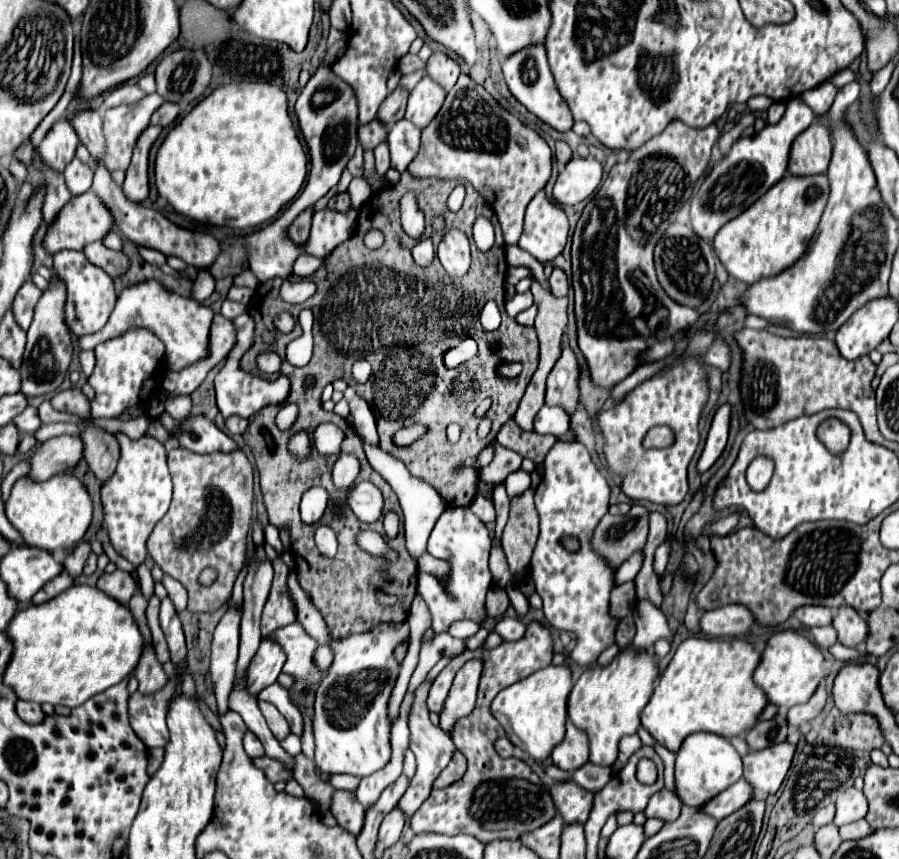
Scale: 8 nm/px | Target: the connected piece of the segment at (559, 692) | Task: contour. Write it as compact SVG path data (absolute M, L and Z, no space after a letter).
M566 665L544 667L534 675L506 687L492 701L492 715L504 727L510 743L526 751L534 761L544 761L550 757L550 751L562 741L566 725L566 703L572 689L572 671Z

